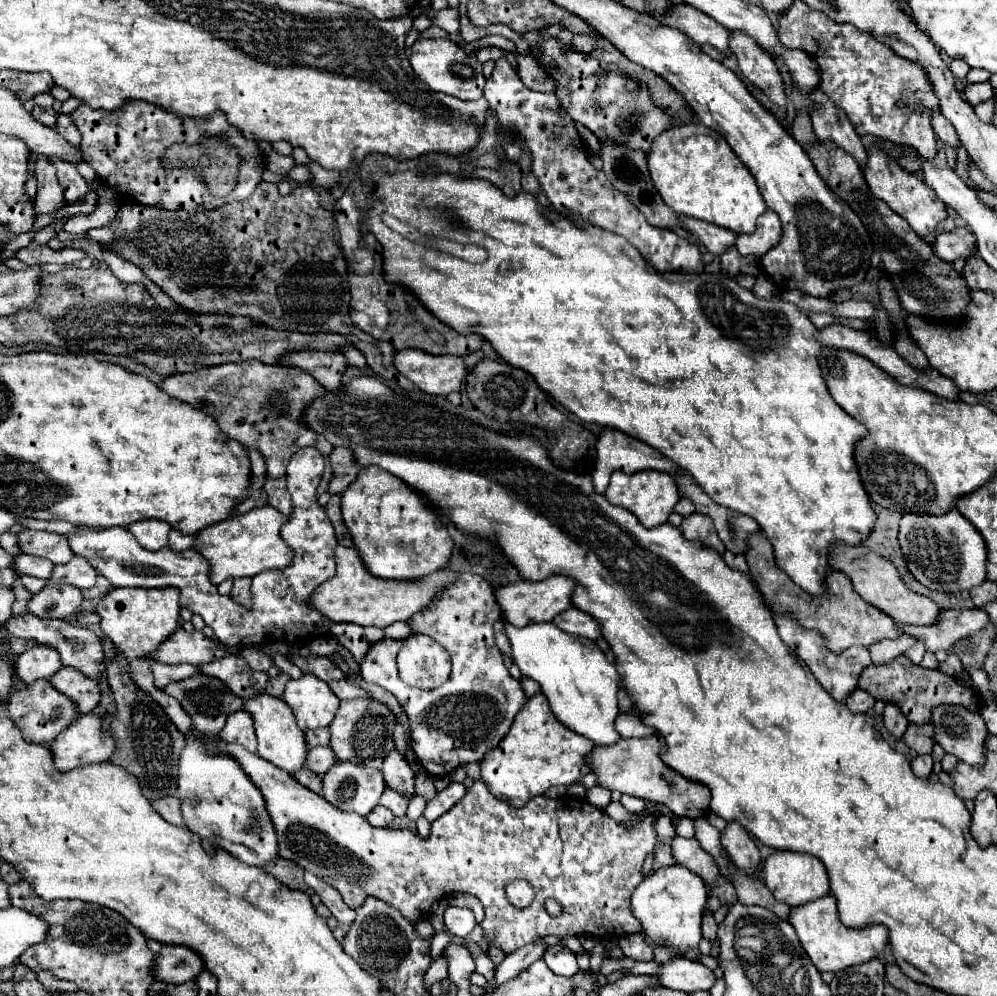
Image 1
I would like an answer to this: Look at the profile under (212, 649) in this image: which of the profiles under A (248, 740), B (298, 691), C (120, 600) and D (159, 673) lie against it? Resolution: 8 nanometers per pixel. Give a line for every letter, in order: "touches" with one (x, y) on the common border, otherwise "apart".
A: apart
B: apart
C: touches (162, 642)
D: touches (176, 664)

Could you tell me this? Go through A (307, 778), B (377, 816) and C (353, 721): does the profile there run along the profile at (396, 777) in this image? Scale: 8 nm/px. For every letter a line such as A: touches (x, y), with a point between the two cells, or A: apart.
A: apart
B: apart
C: touches (385, 756)

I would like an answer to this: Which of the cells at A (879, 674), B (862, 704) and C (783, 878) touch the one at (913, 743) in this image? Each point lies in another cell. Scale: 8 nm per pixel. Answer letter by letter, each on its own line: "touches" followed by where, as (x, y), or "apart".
A: touches (920, 725)
B: apart
C: apart

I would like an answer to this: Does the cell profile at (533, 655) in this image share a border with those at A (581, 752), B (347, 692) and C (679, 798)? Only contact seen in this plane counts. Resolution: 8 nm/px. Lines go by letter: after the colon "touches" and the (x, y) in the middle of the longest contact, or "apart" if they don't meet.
A: touches (563, 722)
B: apart
C: touches (608, 744)

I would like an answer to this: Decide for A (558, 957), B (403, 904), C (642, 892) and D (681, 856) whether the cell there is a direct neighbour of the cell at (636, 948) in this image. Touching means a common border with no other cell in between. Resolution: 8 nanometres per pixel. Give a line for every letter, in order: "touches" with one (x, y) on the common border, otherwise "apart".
A: apart
B: touches (629, 934)
C: touches (647, 939)
D: apart

